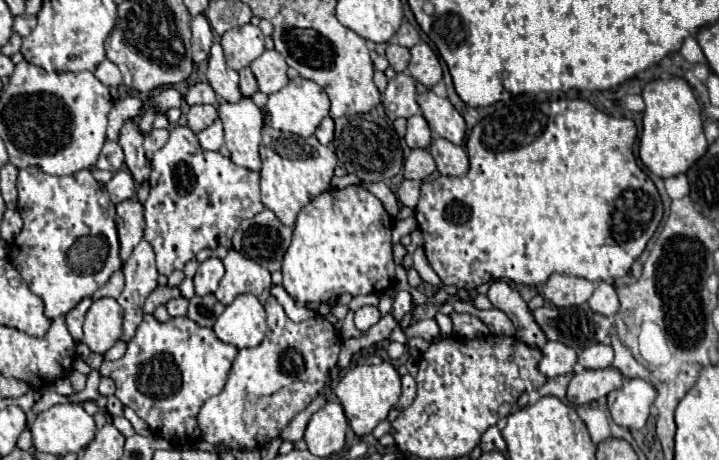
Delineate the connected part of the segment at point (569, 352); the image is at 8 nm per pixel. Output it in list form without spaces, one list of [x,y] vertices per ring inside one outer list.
[[[548,342],[542,348],[542,360],[538,368],[544,376],[556,378],[560,374],[574,372],[574,364],[576,364],[576,352],[570,346],[562,342]]]

